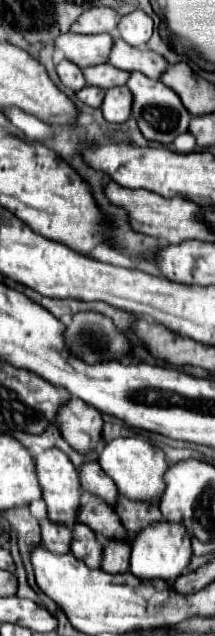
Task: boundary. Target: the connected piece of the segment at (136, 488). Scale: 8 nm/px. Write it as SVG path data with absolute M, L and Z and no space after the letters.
M114 438L104 444L98 456L98 464L102 470L116 482L118 490L128 498L156 498L162 494L162 474L166 470L164 452L150 444L148 440L134 440L134 438Z

